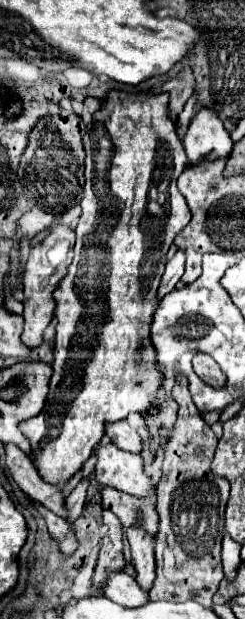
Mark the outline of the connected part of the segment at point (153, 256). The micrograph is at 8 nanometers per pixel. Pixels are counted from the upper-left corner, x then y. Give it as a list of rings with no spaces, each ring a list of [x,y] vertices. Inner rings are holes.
[[[111,91],[109,97],[105,99],[103,107],[93,115],[93,121],[87,125],[87,133],[83,137],[83,145],[85,145],[85,191],[83,191],[83,199],[81,199],[81,207],[83,207],[83,215],[79,219],[79,225],[77,225],[77,245],[75,245],[75,263],[71,263],[69,267],[69,273],[67,277],[61,281],[59,289],[55,291],[55,301],[57,301],[57,309],[55,309],[55,315],[57,315],[57,335],[55,335],[55,361],[53,361],[53,377],[51,377],[51,383],[49,383],[49,403],[45,405],[43,413],[39,413],[37,417],[33,419],[27,419],[21,423],[21,431],[29,437],[31,441],[31,447],[33,447],[33,455],[35,455],[35,467],[37,471],[41,473],[41,477],[47,481],[47,483],[63,483],[63,481],[69,481],[79,469],[81,465],[93,455],[93,451],[97,449],[103,433],[105,433],[105,423],[113,423],[113,421],[121,421],[125,419],[129,413],[145,413],[149,411],[151,407],[155,407],[155,400],[159,392],[159,387],[164,379],[160,368],[155,366],[155,350],[151,345],[149,339],[149,323],[153,319],[153,313],[157,309],[157,287],[159,287],[159,281],[161,281],[161,275],[165,271],[165,263],[167,263],[167,251],[175,239],[175,235],[189,223],[191,219],[191,211],[187,207],[187,201],[185,197],[179,193],[177,189],[177,177],[181,175],[181,171],[185,169],[185,163],[187,163],[187,155],[185,155],[185,149],[183,149],[183,143],[179,141],[177,133],[175,133],[175,125],[171,123],[171,119],[167,117],[167,101],[169,101],[169,95],[127,95],[125,91]],[[97,227],[109,227],[105,231],[101,231],[101,235],[107,239],[107,253],[109,253],[109,277],[105,281],[105,293],[95,293],[91,297],[99,297],[103,301],[103,313],[89,313],[87,309],[87,303],[85,303],[85,295],[87,293],[79,293],[77,287],[75,287],[75,281],[77,281],[77,269],[79,269],[79,255],[83,253],[85,249],[85,237],[87,235],[93,235],[97,233]],[[79,351],[91,351],[91,359],[83,365],[75,365],[75,363],[69,363],[71,355],[73,353],[79,353]]]

